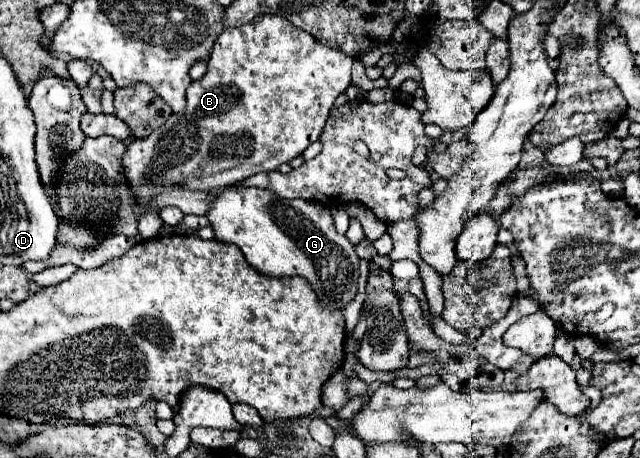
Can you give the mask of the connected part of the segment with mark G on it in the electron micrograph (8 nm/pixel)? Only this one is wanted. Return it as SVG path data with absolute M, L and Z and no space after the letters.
M234 185L224 187L218 191L218 199L214 199L208 215L212 223L212 229L216 233L218 241L234 243L244 253L246 261L262 275L268 277L304 277L314 293L318 295L318 301L322 305L328 305L330 309L344 309L358 291L358 255L354 251L354 245L344 237L338 235L334 229L332 215L328 207L318 205L314 201L306 199L286 199L282 201L276 193L266 189L234 189Z

